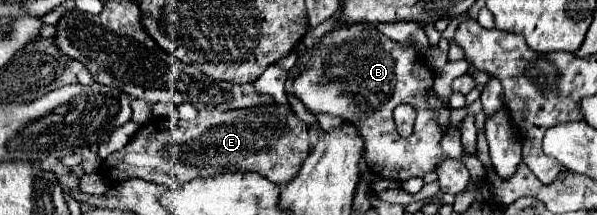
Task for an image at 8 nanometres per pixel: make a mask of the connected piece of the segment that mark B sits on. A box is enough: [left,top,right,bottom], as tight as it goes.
[292,23,450,181]

